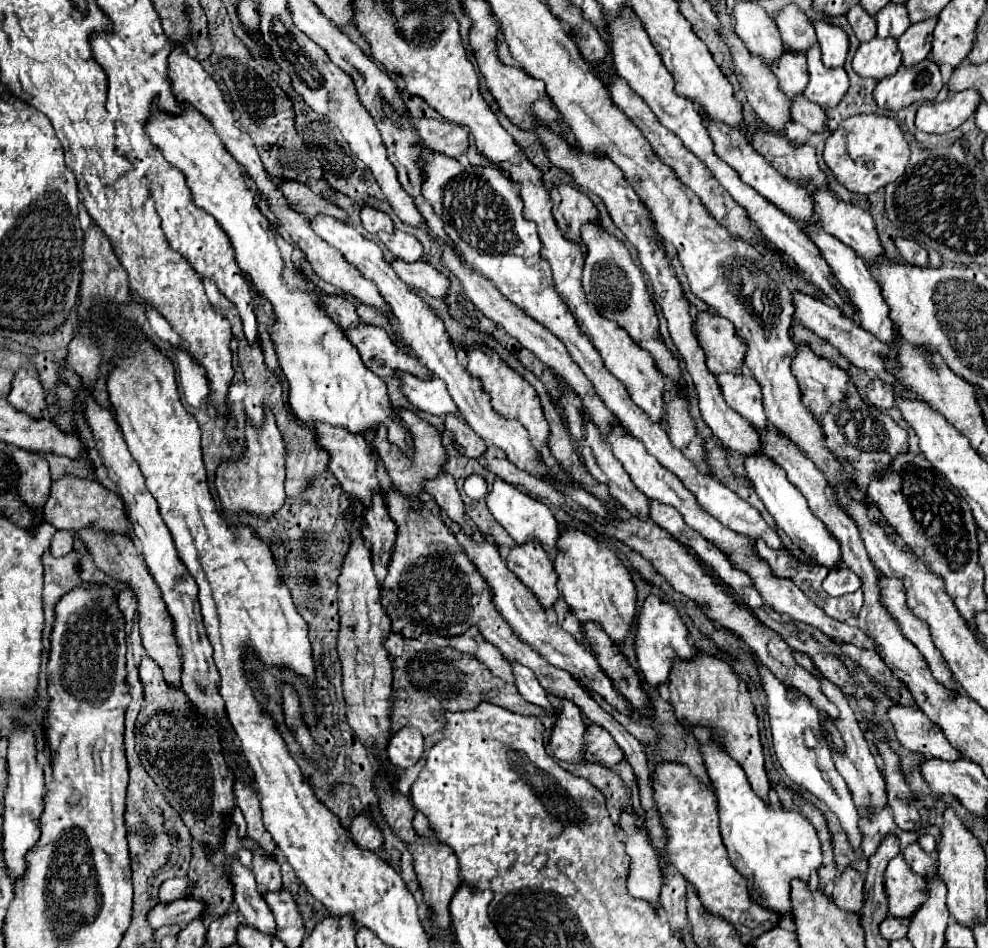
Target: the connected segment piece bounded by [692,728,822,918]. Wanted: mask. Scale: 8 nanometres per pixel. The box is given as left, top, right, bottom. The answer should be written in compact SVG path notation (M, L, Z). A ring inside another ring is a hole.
M694 728L696 746L702 754L706 772L712 780L718 800L718 814L720 814L720 834L728 856L734 868L744 876L750 878L752 888L758 892L756 902L764 908L778 910L782 918L792 918L792 902L790 902L790 880L800 878L808 882L810 872L818 870L822 864L822 846L814 826L798 812L786 806L772 806L762 802L750 788L750 782L742 770L742 766L724 754L724 746L714 740L712 730L708 728ZM712 746L720 750L716 754L708 754Z

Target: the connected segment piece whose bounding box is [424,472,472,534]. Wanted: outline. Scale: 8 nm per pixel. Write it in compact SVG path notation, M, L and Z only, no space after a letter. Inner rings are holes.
M442 472L438 478L424 482L424 486L426 486L426 490L434 496L436 506L438 506L440 510L444 510L450 520L458 522L464 530L468 530L468 534L472 534L472 524L470 524L470 520L466 518L464 504L462 504L462 500L460 500L458 490L456 490L454 478L452 478L450 474Z

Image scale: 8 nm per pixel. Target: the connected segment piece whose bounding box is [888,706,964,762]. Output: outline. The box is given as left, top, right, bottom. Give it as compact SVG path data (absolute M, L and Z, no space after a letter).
M892 706L888 710L888 718L896 728L896 736L902 746L912 752L930 754L940 760L960 760L964 754L954 748L938 724L928 720L928 716L920 708L912 706Z

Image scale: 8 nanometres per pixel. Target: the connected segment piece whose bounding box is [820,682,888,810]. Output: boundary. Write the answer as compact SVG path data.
M820 682L822 684L822 692L826 694L826 698L830 702L834 702L840 710L840 716L836 722L836 728L840 730L846 746L848 746L848 754L844 754L844 758L836 758L836 754L832 754L832 760L836 764L836 770L840 772L840 776L846 780L850 792L852 792L852 798L854 798L854 804L860 808L860 806L866 806L870 810L874 808L880 808L880 806L886 806L886 794L884 794L884 778L876 766L876 758L870 750L870 744L868 744L868 738L864 734L864 730L860 728L860 722L854 714L854 710L850 708L848 700L844 698L844 694L836 694L836 690L832 690L832 686L828 686L828 682Z

